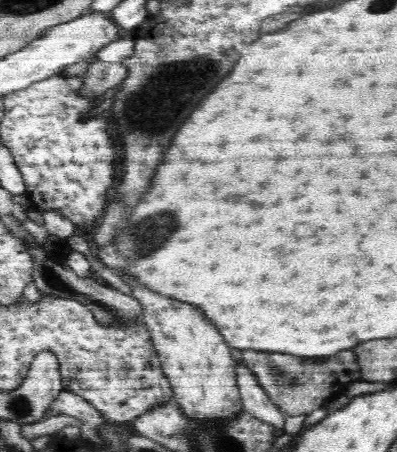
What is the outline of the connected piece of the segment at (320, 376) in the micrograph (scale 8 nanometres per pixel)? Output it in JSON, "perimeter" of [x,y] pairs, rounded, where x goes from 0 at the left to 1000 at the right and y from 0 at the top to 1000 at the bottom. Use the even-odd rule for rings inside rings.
{"perimeter":[[[645,774],[607,779],[607,799],[632,819],[678,883],[723,920],[781,916],[816,900],[882,850],[872,836],[902,836],[902,801],[887,774],[841,783],[841,792],[741,792],[730,783],[660,783]]]}

